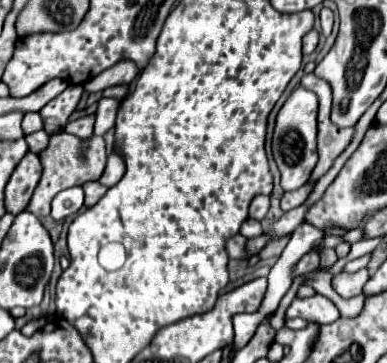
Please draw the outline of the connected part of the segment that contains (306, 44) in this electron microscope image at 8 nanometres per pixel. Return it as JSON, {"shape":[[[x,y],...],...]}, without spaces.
{"shape":[[[313,28],[309,34],[303,36],[303,54],[311,54],[317,48],[319,42],[319,32]]]}

